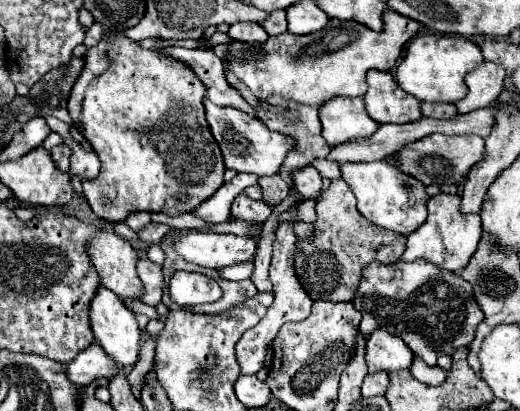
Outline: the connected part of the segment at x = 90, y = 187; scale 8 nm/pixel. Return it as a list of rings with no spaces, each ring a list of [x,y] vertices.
[[[110,34],[108,42],[110,46],[104,52],[108,68],[94,76],[90,68],[84,66],[84,72],[78,76],[68,96],[68,112],[102,164],[98,178],[82,184],[84,196],[90,208],[106,222],[124,222],[128,214],[138,210],[162,212],[168,216],[190,212],[224,184],[222,176],[226,170],[204,114],[206,88],[180,60],[168,60],[160,56],[160,52],[144,50],[138,42],[122,34]]]

